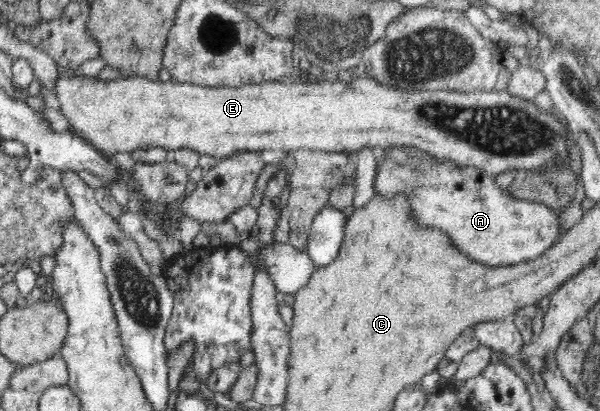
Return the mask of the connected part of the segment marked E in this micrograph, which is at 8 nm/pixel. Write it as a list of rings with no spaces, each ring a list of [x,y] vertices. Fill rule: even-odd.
[[[63,73],[56,80],[55,90],[53,91],[58,101],[60,102],[59,111],[66,116],[69,123],[70,130],[90,142],[98,151],[100,151],[106,158],[112,159],[116,153],[130,154],[136,149],[149,149],[152,147],[160,147],[167,149],[171,154],[176,150],[188,149],[197,152],[199,155],[212,155],[217,161],[224,159],[233,153],[239,151],[245,152],[262,152],[274,151],[274,149],[283,149],[284,151],[292,152],[296,149],[310,149],[326,153],[348,153],[349,151],[358,152],[362,147],[380,147],[380,149],[387,150],[392,146],[402,146],[404,148],[412,147],[424,151],[430,156],[434,156],[438,162],[452,162],[458,170],[462,166],[472,166],[482,170],[490,177],[496,179],[499,173],[507,172],[508,170],[523,171],[524,169],[540,169],[542,167],[549,167],[554,159],[558,161],[561,159],[565,164],[569,165],[569,157],[566,152],[566,135],[568,130],[556,120],[553,114],[545,112],[538,108],[530,100],[520,99],[510,95],[506,90],[495,91],[492,88],[487,90],[470,93],[462,93],[457,90],[404,90],[384,85],[370,76],[363,74],[360,77],[354,77],[352,82],[307,82],[306,80],[293,79],[286,83],[278,81],[268,81],[264,84],[248,83],[242,87],[202,87],[194,84],[180,83],[176,81],[162,82],[154,81],[150,78],[132,76],[132,77],[118,77],[116,80],[103,81],[100,78],[84,77],[79,74]]]

